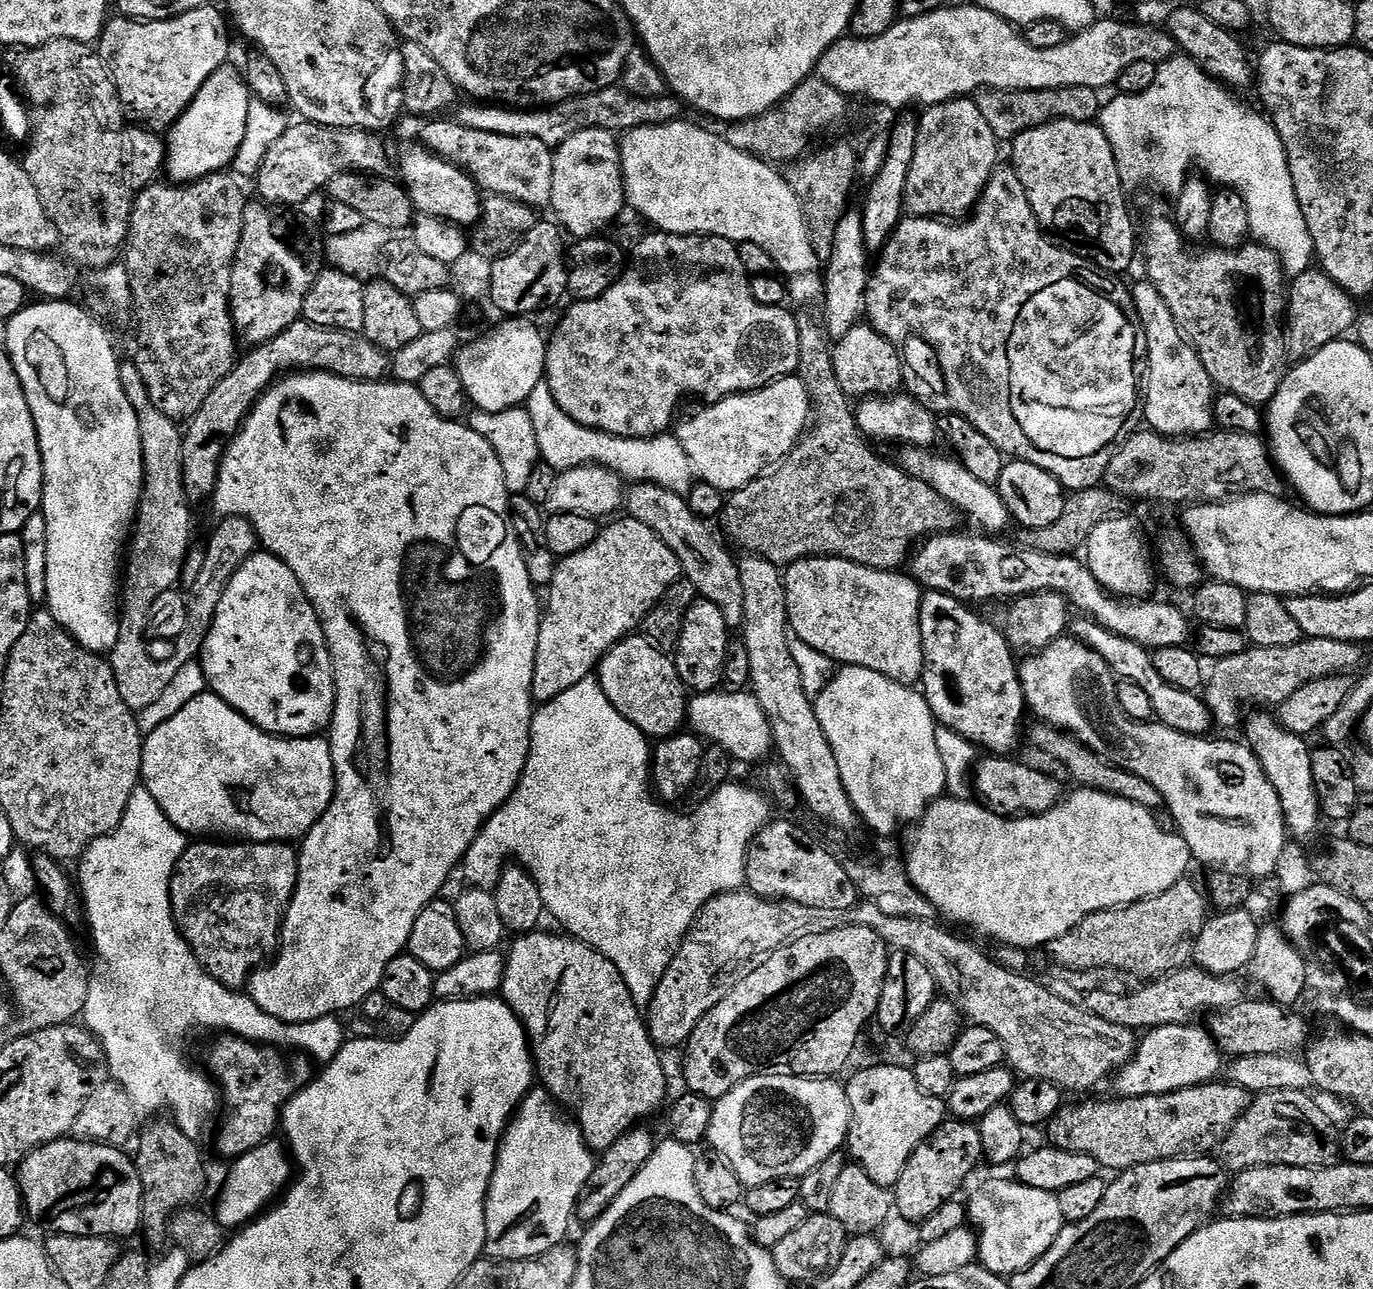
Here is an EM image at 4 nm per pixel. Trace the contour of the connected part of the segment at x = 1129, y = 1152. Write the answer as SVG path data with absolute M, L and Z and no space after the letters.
M1209 1082L1193 1088L1183 1088L1161 1096L1130 1096L1111 1098L1112 1100L1088 1100L1073 1108L1061 1107L1053 1120L1046 1125L1048 1136L1055 1147L1090 1154L1100 1163L1101 1169L1123 1170L1139 1164L1149 1164L1159 1160L1191 1158L1197 1154L1208 1154L1219 1149L1223 1139L1248 1108L1250 1093L1242 1086L1231 1082Z

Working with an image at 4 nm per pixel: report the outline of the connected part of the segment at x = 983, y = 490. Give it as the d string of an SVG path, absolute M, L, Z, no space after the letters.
M915 446L905 447L901 452L904 453L901 454L900 460L898 459L898 464L909 476L926 482L934 490L938 490L938 494L949 500L967 519L969 516L974 523L981 524L984 527L981 529L985 533L1004 534L1008 524L1010 525L1008 508L993 485L978 482L978 478L974 478L974 474L970 474L970 470L966 470L966 466L955 458L946 460L942 456L931 456L933 454L931 451Z

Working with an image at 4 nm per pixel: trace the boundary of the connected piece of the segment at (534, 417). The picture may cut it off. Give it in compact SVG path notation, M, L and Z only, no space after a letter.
M541 381L534 390L526 405L527 412L531 418L534 434L537 438L537 450L539 459L553 470L567 470L569 468L582 468L585 466L599 466L628 482L647 482L668 488L672 492L687 494L694 487L694 469L688 450L680 443L675 435L665 434L663 436L650 436L646 440L635 440L629 436L615 436L609 432L602 432L599 428L588 428L574 418L570 418L558 406L547 381Z

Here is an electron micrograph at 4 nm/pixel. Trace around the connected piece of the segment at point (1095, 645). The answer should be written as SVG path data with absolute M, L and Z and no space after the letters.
M1084 622L1078 632L1079 639L1083 640L1089 649L1092 648L1105 660L1107 671L1111 672L1113 677L1121 681L1132 681L1142 688L1149 695L1150 705L1153 706L1155 719L1161 724L1170 726L1187 736L1207 737L1211 728L1214 728L1212 711L1196 692L1184 692L1180 688L1170 686L1158 670L1154 670L1152 658L1149 649L1142 647L1141 644L1133 640L1122 638L1113 632L1107 632L1095 622Z

